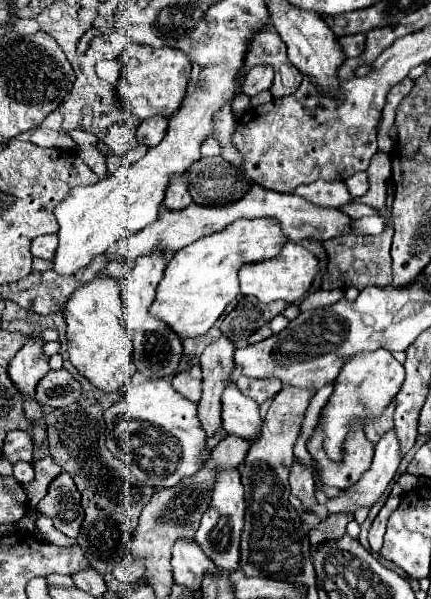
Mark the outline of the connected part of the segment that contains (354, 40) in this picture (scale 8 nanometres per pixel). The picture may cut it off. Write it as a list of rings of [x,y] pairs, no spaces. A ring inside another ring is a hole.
[[[351,34],[351,36],[343,36],[339,38],[339,44],[343,46],[345,54],[349,58],[359,58],[365,50],[365,34]]]

